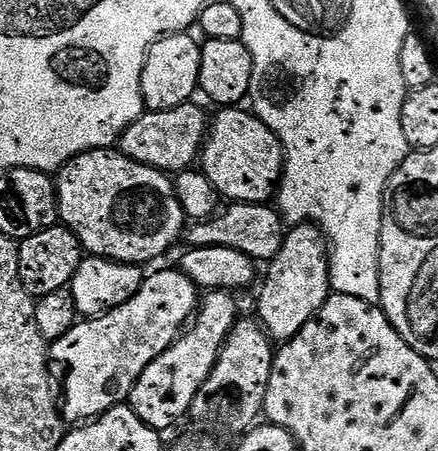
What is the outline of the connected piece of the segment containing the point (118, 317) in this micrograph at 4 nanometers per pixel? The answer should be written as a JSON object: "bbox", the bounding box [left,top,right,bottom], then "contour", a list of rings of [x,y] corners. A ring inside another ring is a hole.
{"bbox":[51,267,198,423],"contour":[[[173,267],[161,269],[158,273],[150,272],[141,285],[141,290],[127,303],[123,303],[123,307],[112,309],[101,317],[78,320],[73,329],[67,331],[67,335],[63,335],[51,345],[52,360],[62,361],[69,368],[69,374],[65,377],[65,401],[63,397],[64,420],[69,423],[84,423],[106,413],[111,407],[128,402],[139,375],[143,375],[147,366],[159,359],[163,351],[173,346],[173,342],[181,336],[198,309],[197,284],[186,273],[182,273],[180,268]]]}

